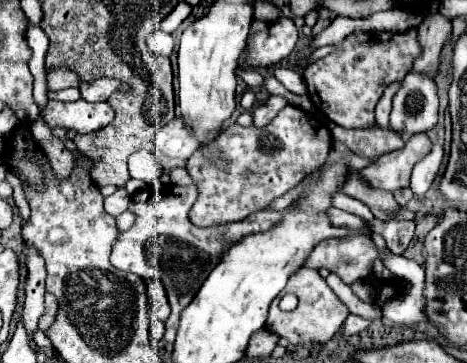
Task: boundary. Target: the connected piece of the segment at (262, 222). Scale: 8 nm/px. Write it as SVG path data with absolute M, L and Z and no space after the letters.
M168 183L158 187L144 187L142 191L138 191L128 205L128 211L134 213L136 221L130 227L130 231L118 235L118 241L110 257L112 265L120 271L130 271L146 281L160 279L164 283L172 307L172 313L166 321L166 341L174 341L182 309L194 299L208 273L220 261L222 253L230 249L234 243L238 243L242 237L270 229L274 223L282 219L280 215L284 213L284 211L256 211L246 219L228 225L196 227L188 219L188 211L196 201L196 197L198 191L194 185L180 187Z

